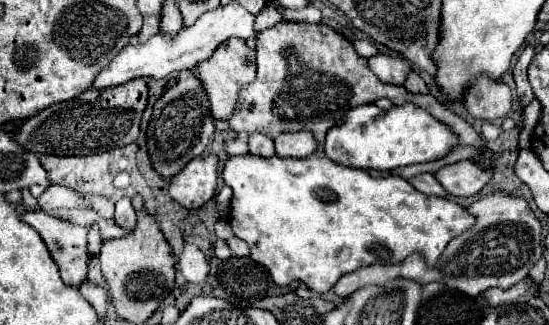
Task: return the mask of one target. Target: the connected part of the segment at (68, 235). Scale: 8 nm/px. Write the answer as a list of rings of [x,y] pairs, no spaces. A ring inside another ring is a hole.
[[[23,212],[21,220],[27,222],[29,226],[33,226],[41,234],[43,242],[47,244],[47,248],[51,252],[51,258],[59,266],[59,272],[61,272],[61,278],[65,280],[65,284],[79,286],[81,282],[85,282],[87,264],[89,264],[89,258],[91,258],[91,254],[87,250],[87,230],[89,230],[89,226],[73,226],[65,220],[59,220],[55,216],[43,214],[43,212]]]

